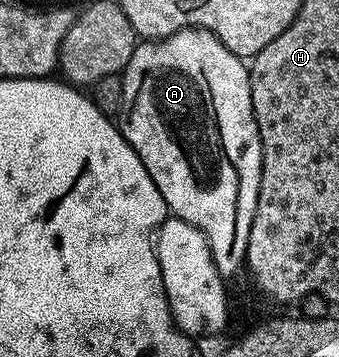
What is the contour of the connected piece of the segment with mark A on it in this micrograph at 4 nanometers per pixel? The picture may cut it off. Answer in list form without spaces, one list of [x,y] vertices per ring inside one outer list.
[[[183,29],[172,37],[148,39],[137,44],[133,57],[125,66],[125,94],[136,93],[126,109],[128,122],[122,125],[124,138],[134,147],[138,159],[150,171],[154,187],[162,191],[173,217],[181,217],[204,233],[216,270],[228,279],[243,270],[248,255],[250,227],[258,207],[260,176],[264,152],[260,131],[252,110],[250,69],[241,58],[230,52],[220,40],[205,29]]]

